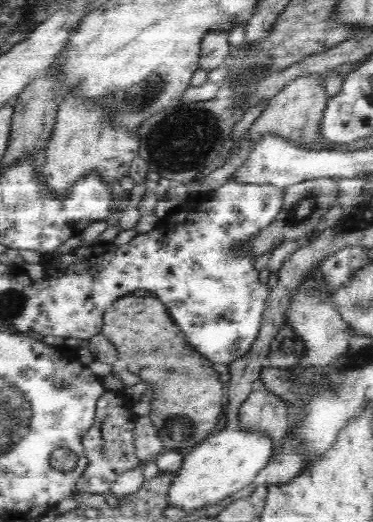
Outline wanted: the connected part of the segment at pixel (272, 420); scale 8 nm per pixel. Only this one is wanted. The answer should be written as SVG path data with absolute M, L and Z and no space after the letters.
M255 388L249 393L249 396L243 401L240 408L238 428L254 430L255 432L258 430L258 432L268 434L268 437L273 441L273 452L270 458L272 461L273 456L279 454L281 444L285 442L285 436L287 436L287 430L289 430L289 412L285 404L282 403L282 400L278 399L277 395Z

